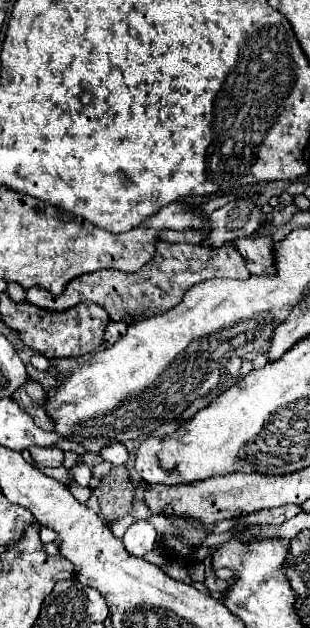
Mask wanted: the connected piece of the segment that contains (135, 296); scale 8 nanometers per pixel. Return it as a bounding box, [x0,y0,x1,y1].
[26,241,250,325]

